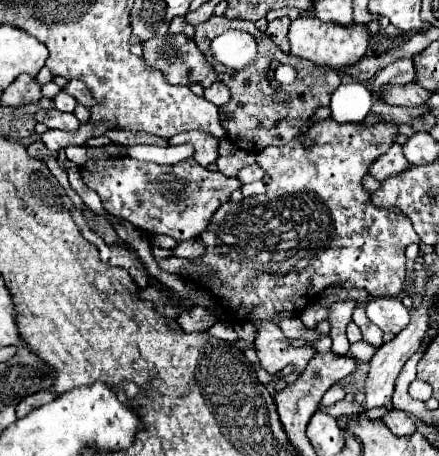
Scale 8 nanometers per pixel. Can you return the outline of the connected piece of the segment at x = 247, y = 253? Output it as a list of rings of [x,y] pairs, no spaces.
[[[333,118],[323,120],[323,122],[315,122],[305,130],[307,140],[311,140],[311,146],[301,144],[303,140],[299,140],[299,136],[295,136],[295,140],[291,140],[291,144],[285,146],[271,146],[265,148],[263,152],[257,152],[257,164],[271,176],[269,184],[267,184],[267,192],[261,196],[251,196],[251,198],[243,198],[241,202],[225,202],[223,208],[219,208],[209,226],[205,228],[205,232],[199,236],[203,240],[205,252],[203,256],[199,256],[197,260],[191,260],[189,264],[207,264],[207,268],[212,268],[212,274],[203,276],[201,282],[208,284],[206,287],[210,293],[221,302],[223,308],[229,310],[231,318],[237,322],[251,322],[257,328],[257,338],[255,338],[255,350],[259,356],[259,364],[269,372],[269,374],[279,374],[283,368],[293,366],[293,372],[303,372],[303,368],[307,368],[311,356],[315,356],[315,348],[313,346],[291,346],[291,342],[283,336],[281,328],[277,322],[273,322],[275,316],[299,316],[309,304],[315,304],[315,300],[319,298],[319,294],[329,288],[329,286],[341,286],[341,288],[363,288],[367,290],[371,296],[379,298],[379,296],[399,296],[401,292],[405,292],[405,248],[413,242],[419,244],[419,236],[411,226],[411,220],[407,220],[405,214],[399,212],[391,212],[391,210],[379,210],[369,202],[369,192],[363,188],[363,172],[369,172],[369,164],[371,160],[377,160],[393,142],[397,136],[397,128],[395,124],[389,122],[379,122],[371,128],[361,128],[359,124],[339,124]]]

